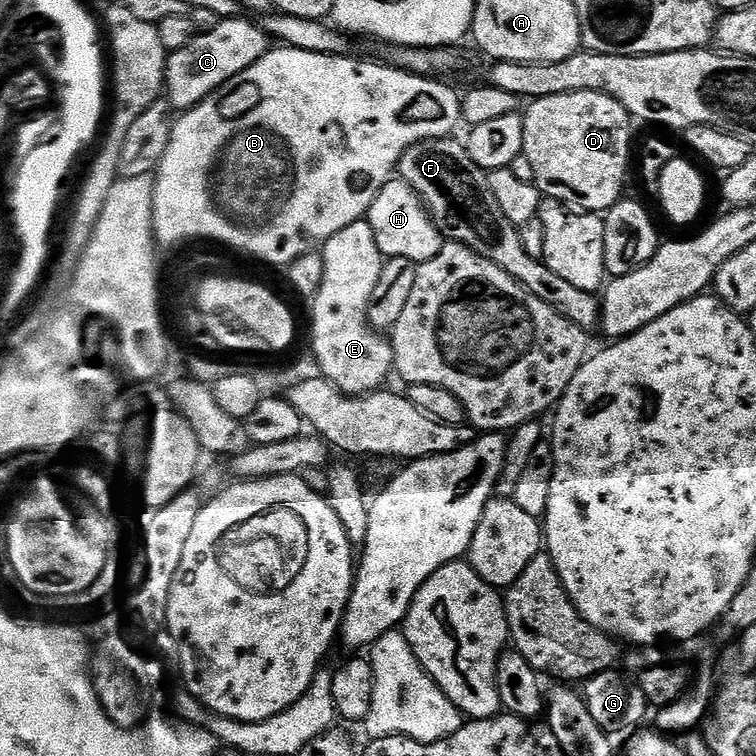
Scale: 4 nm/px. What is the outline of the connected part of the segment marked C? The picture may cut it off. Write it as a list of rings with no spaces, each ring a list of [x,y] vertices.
[[[224,18],[214,30],[199,33],[190,46],[171,53],[164,75],[164,92],[173,109],[187,110],[198,106],[212,92],[230,82],[242,70],[254,66],[270,50],[270,37],[259,23],[252,24],[245,18]]]

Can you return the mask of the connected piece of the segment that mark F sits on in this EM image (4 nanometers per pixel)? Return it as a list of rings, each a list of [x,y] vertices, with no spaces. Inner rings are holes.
[[[456,138],[442,140],[423,140],[407,148],[398,165],[399,179],[404,180],[418,194],[418,198],[428,207],[430,218],[438,226],[445,241],[461,244],[474,254],[494,262],[510,278],[517,280],[534,298],[542,298],[546,306],[558,310],[562,318],[574,322],[583,332],[591,333],[600,328],[601,297],[595,292],[578,290],[566,278],[554,274],[543,260],[530,258],[522,250],[522,238],[517,225],[502,214],[494,193],[490,190],[488,173],[478,167],[470,158],[467,147]]]

